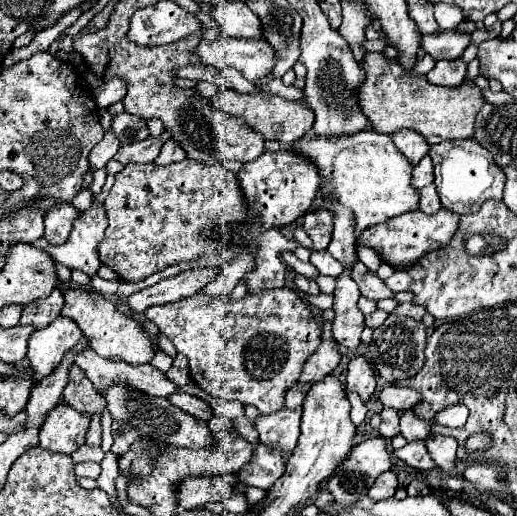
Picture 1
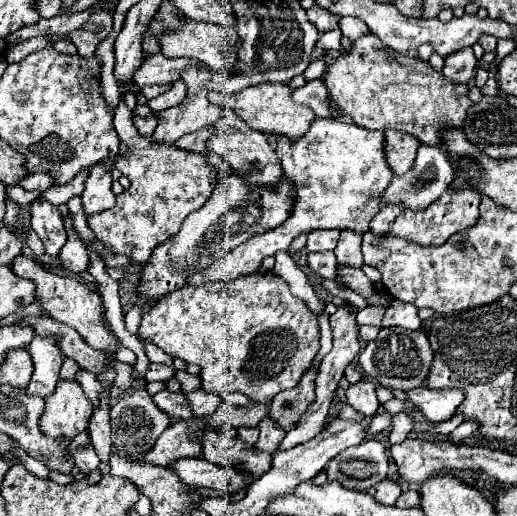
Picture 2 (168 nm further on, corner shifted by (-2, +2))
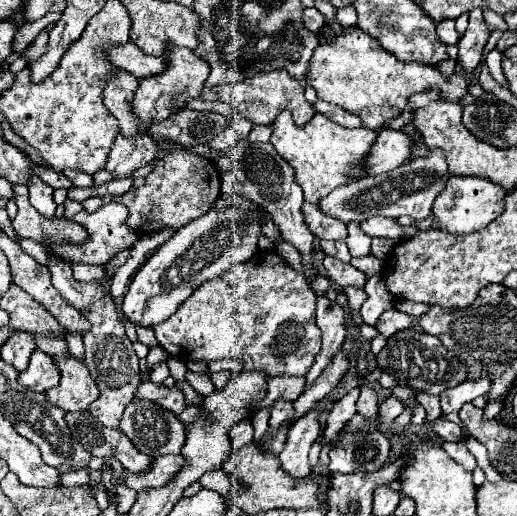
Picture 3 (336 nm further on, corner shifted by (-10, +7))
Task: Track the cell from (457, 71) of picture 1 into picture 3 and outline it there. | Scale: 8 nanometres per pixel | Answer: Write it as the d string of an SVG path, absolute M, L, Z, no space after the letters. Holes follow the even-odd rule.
M472 9L470 13L470 25L464 33L464 37L458 41L458 65L472 73L480 61L482 61L482 49L488 41L490 33L488 33L488 25L484 23L482 17L482 9Z

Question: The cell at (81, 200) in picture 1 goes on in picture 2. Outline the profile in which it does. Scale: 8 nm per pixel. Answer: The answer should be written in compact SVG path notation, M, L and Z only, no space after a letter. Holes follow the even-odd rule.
M66 216L64 226L68 232L68 242L64 244L64 248L60 252L60 264L70 274L82 276L84 272L88 272L88 250L84 248L82 242L78 242L78 232L72 228L70 216Z

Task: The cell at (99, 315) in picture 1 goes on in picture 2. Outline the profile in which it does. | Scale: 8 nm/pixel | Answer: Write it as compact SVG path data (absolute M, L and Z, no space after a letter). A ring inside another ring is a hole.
M18 254L12 264L10 264L12 272L20 278L28 278L34 282L36 286L36 300L42 304L44 312L58 320L58 322L64 322L68 326L72 326L82 338L84 342L88 342L94 350L108 350L108 346L112 346L114 350L120 348L120 342L116 336L112 336L108 332L108 328L102 324L102 298L98 292L90 290L88 286L80 284L78 280L74 278L64 278L64 276L58 276L58 274L52 274L50 270L46 270L44 266L36 264L32 258L24 256L24 254Z

